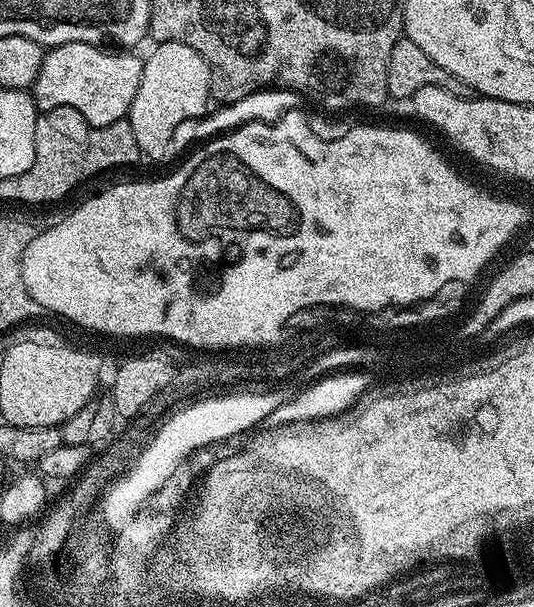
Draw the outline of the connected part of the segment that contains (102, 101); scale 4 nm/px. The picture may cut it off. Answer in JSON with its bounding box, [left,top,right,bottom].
[31,42,142,128]

